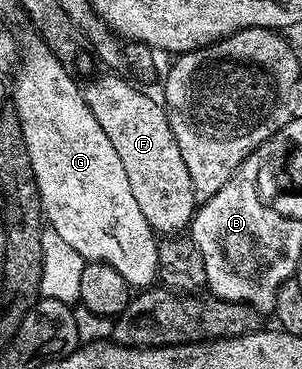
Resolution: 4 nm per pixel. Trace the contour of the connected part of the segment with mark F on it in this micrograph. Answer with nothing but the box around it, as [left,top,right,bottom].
[82,73,197,237]

